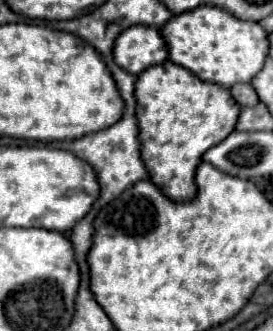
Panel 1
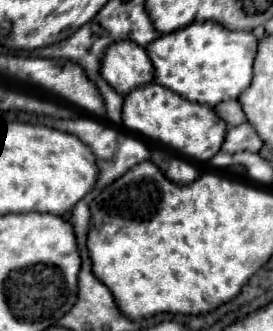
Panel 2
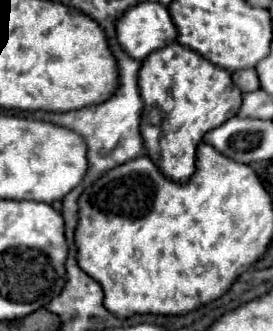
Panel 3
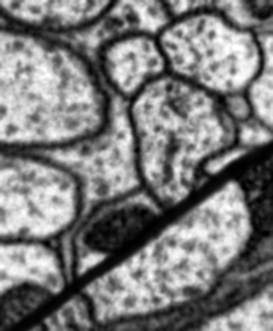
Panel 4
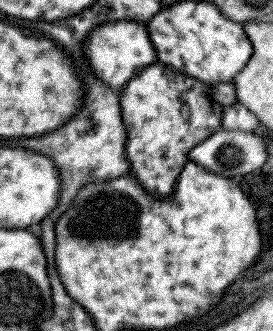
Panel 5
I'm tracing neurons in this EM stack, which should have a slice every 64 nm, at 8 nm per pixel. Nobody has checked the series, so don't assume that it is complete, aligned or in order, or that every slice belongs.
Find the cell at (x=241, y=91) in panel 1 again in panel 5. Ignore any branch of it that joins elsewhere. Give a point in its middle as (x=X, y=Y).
(x=225, y=94)

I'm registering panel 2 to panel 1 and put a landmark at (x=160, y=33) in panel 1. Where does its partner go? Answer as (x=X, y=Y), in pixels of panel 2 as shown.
(x=151, y=54)

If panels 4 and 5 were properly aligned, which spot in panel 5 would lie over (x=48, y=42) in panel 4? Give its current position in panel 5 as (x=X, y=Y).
(x=42, y=34)

